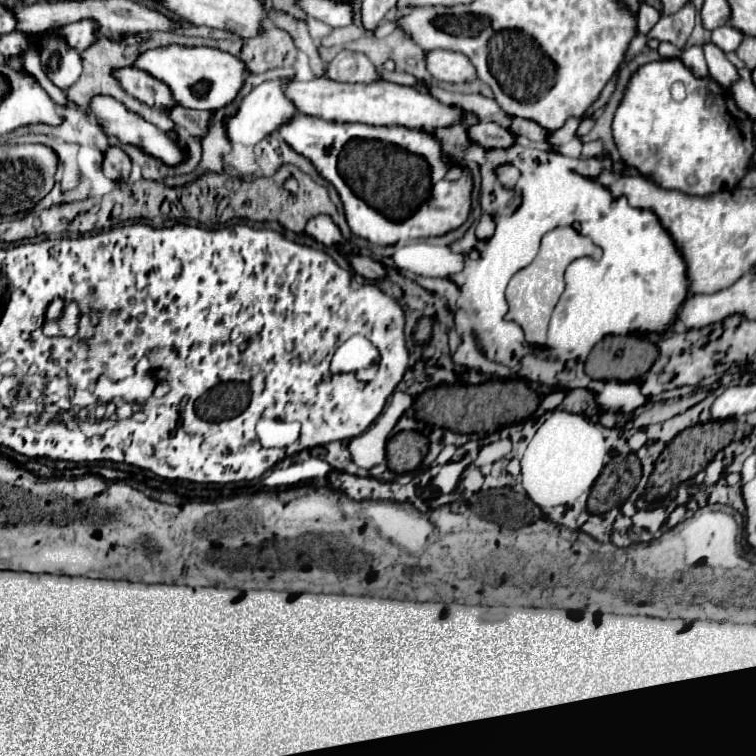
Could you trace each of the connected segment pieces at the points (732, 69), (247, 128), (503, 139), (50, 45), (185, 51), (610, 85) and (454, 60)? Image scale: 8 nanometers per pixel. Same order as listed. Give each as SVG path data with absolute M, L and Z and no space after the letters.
M713 43L705 45L703 47L705 51L705 59L707 59L707 65L709 65L709 75L711 79L715 79L721 87L729 89L735 81L739 81L739 71L737 67L727 59L727 55Z
M273 79L273 81L265 81L259 87L255 87L239 105L239 111L235 117L225 119L227 125L227 135L231 139L231 143L243 143L243 145L257 145L263 137L275 133L281 129L281 125L289 123L291 119L295 119L299 113L299 109L295 107L295 103L291 99L287 99L285 95L285 83L289 79Z
M477 123L469 129L469 135L485 149L507 149L515 143L513 133L497 123Z
M47 39L41 51L41 65L45 75L57 85L61 91L67 91L81 77L81 61L75 49L67 47L61 39Z
M163 47L151 49L139 57L139 69L151 73L159 81L167 83L173 97L181 107L187 109L221 109L235 101L239 91L245 85L247 69L245 63L225 51L211 47Z
M615 74L614 77L607 83L603 91L601 92L601 95L599 96L599 101L597 101L597 103L595 103L595 105L593 105L593 107L591 107L591 109L589 109L589 111L587 111L587 113L585 113L583 117L587 117L589 113L593 113L595 109L599 109L599 107L601 107L601 105L603 105L603 103L605 103L605 101L607 101L610 98L611 93L613 93L615 90L616 78L617 75Z
M435 49L425 53L427 59L427 69L437 81L447 81L447 83L469 83L477 79L475 67L463 53L455 51L443 51Z

